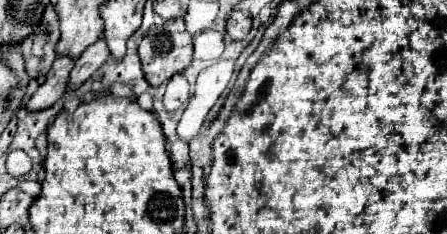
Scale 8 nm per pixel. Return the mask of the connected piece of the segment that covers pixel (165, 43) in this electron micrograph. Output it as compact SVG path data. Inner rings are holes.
M181 18L163 22L143 36L139 56L147 82L157 88L191 64L193 36Z

